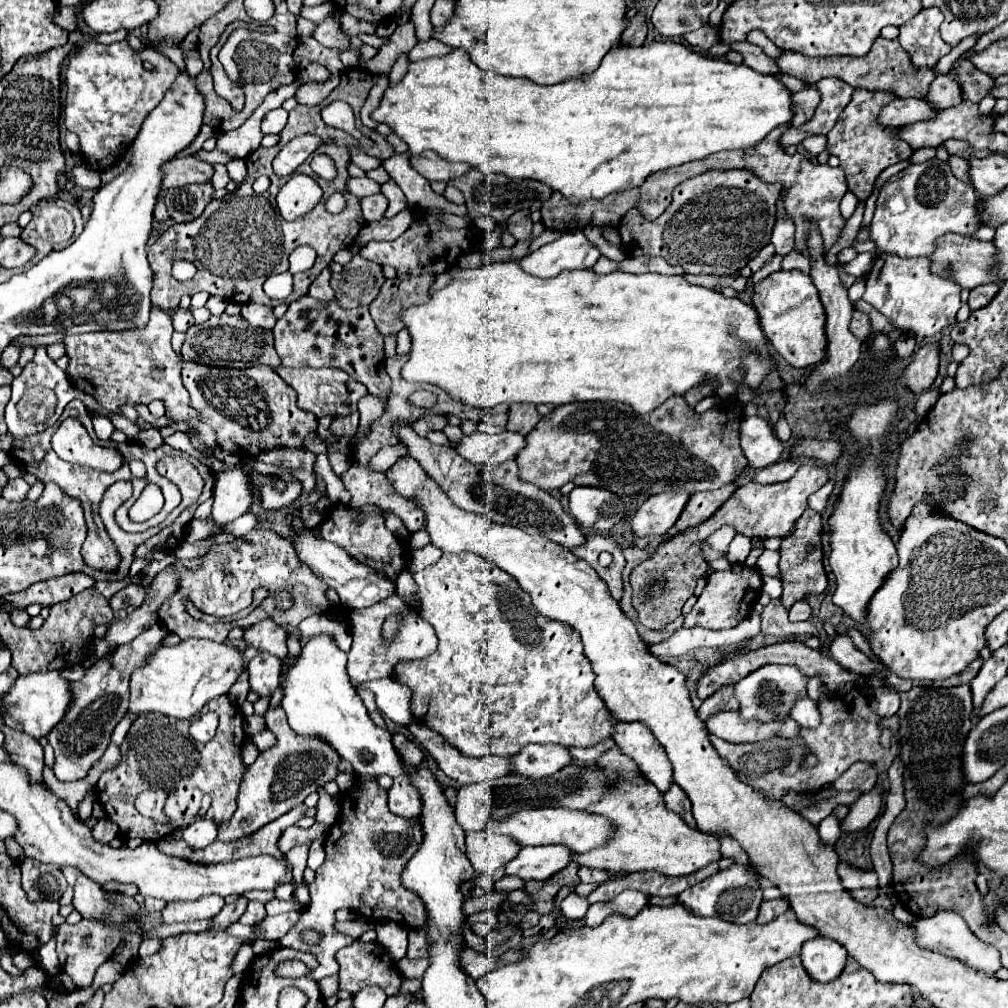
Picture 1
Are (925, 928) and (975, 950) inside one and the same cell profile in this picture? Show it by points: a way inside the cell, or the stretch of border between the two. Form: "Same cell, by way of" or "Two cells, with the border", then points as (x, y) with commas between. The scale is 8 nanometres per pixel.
Same cell, by way of (950, 940)

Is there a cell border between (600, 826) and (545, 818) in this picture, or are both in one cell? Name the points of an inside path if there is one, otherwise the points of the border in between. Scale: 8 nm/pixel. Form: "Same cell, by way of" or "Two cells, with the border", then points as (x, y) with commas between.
Same cell, by way of (554, 825)

